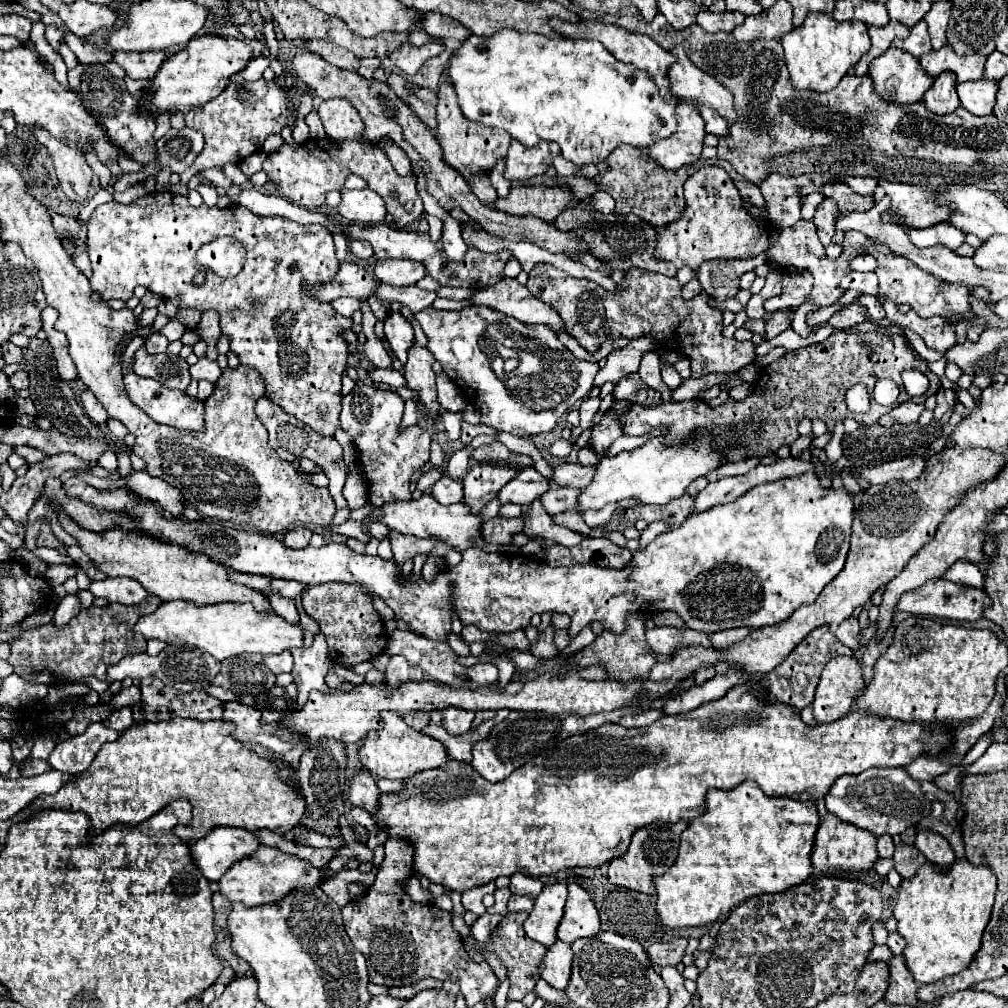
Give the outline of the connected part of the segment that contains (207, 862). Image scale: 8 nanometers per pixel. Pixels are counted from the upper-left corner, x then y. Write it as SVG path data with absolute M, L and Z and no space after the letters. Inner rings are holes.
M225 826L215 828L207 838L189 844L193 862L211 884L219 882L229 866L233 866L241 858L255 854L259 846L261 842L257 842L257 836L253 832Z

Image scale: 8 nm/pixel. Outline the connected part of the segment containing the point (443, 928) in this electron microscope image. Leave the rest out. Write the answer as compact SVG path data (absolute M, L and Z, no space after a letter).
M387 838L385 842L385 860L379 866L375 884L367 888L367 892L357 902L349 902L345 908L341 908L343 914L343 926L349 934L353 946L357 952L361 952L369 966L369 980L373 984L385 984L385 986L409 986L421 978L437 978L441 982L451 980L461 986L461 992L467 1000L467 1006L473 1006L486 999L494 999L499 986L497 976L493 974L491 966L487 962L473 962L469 954L463 948L461 936L451 926L451 914L437 908L435 904L415 904L411 896L405 892L405 882L419 874L413 874L413 842L405 842L405 838Z

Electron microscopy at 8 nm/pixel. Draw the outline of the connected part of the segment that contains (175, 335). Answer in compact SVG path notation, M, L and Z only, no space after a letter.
M177 318L170 319L169 322L160 330L160 333L165 335L169 342L181 340L181 336L183 336L185 332L189 332L189 328L183 326Z

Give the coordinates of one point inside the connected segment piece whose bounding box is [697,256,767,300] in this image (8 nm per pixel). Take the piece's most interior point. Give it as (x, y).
(720, 279)

